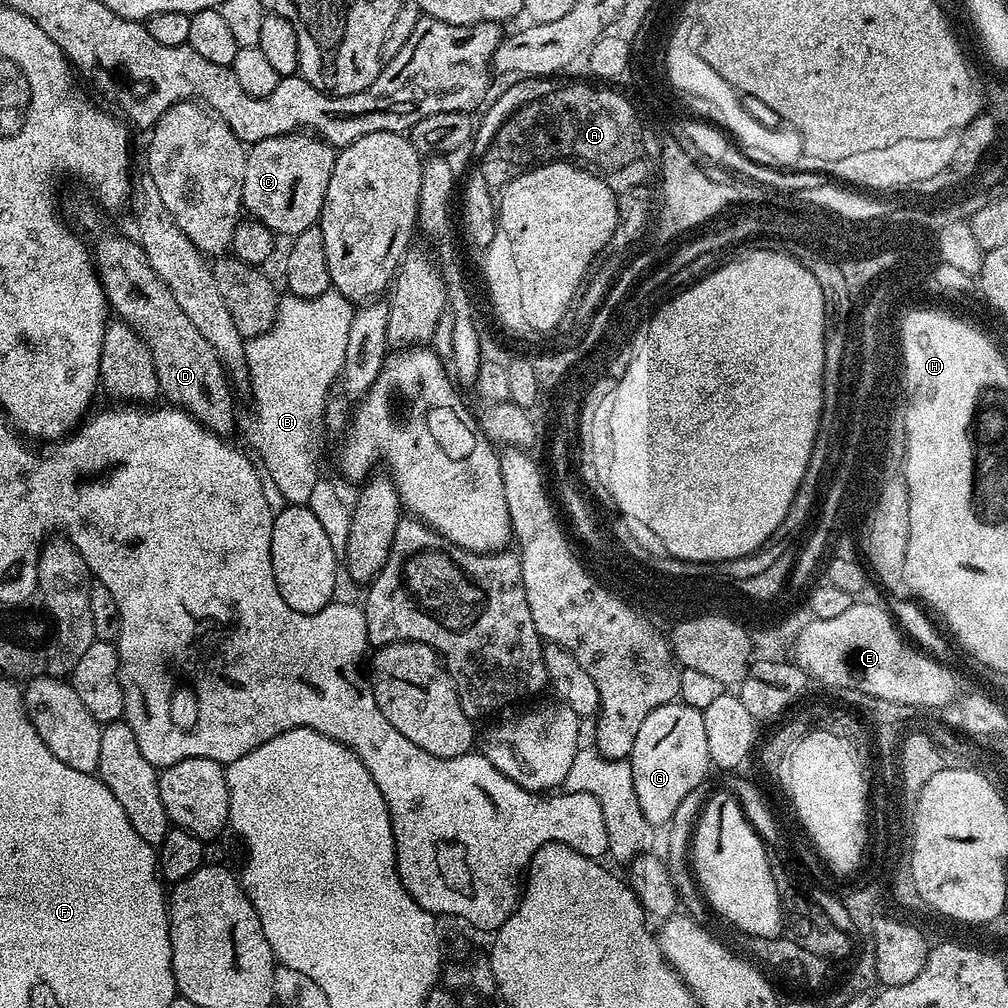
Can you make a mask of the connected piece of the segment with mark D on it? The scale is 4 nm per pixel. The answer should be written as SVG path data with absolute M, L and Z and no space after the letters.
M135 239L129 244L101 244L96 240L95 245L100 248L100 264L104 264L104 268L120 264L120 276L116 276L116 284L112 284L112 297L108 302L115 315L117 312L120 315L117 317L129 324L140 335L142 342L146 342L150 358L154 358L159 395L165 396L169 405L179 406L209 432L231 437L231 432L236 428L236 408L232 405L226 368L216 356L211 343L206 342L198 332L198 327L190 322L185 311L178 306L174 294L148 264Z

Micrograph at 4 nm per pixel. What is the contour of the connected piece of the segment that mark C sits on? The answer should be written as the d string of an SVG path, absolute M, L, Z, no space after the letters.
M306 132L262 139L246 152L242 206L275 235L291 238L319 221L337 153L327 141Z

